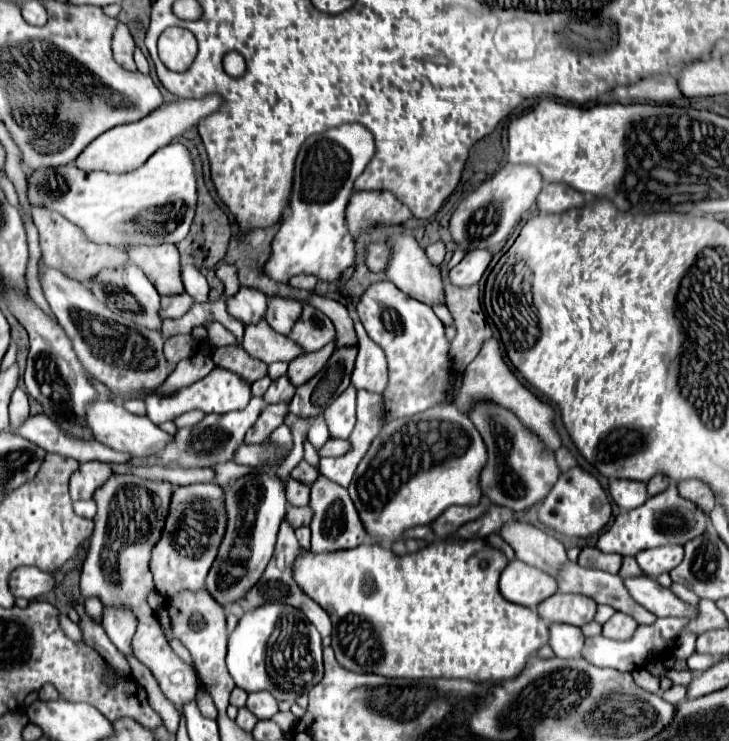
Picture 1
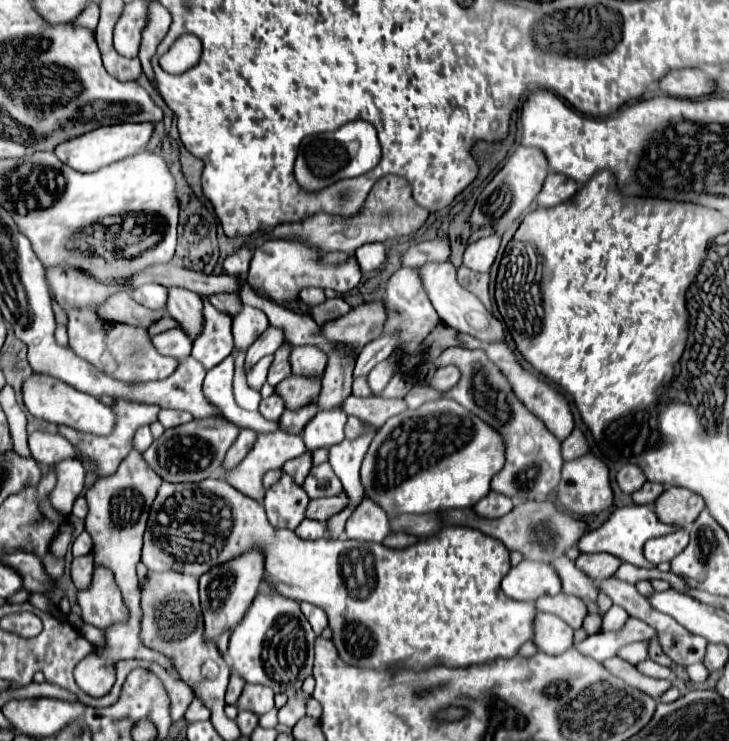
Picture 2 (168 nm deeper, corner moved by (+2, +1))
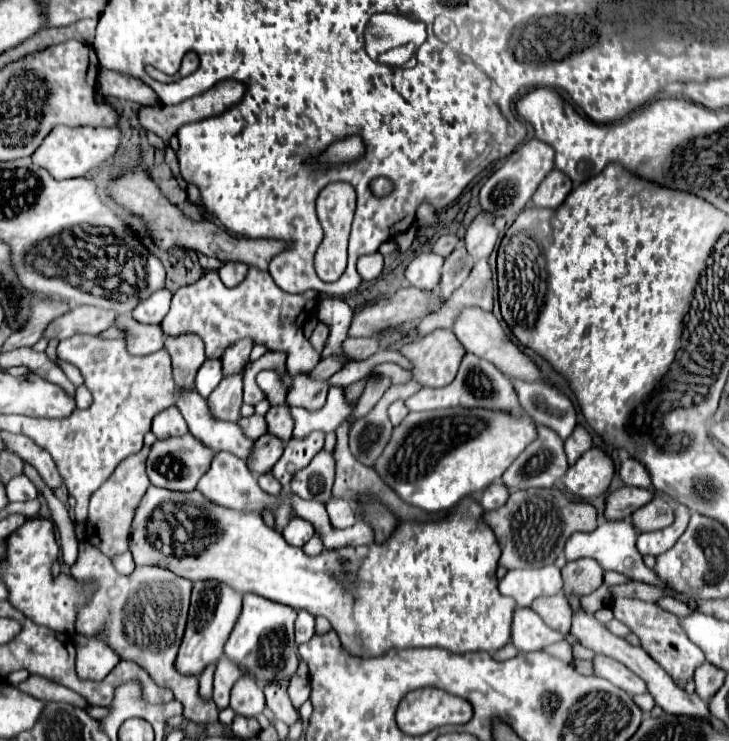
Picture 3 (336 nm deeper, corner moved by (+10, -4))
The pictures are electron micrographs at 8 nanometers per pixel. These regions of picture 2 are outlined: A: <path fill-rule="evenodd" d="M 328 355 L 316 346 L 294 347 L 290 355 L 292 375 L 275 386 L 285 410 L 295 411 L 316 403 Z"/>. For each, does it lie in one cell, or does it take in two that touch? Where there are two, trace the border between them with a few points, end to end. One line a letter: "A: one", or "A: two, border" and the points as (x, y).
A: two, border (292, 375), (304, 375), (320, 379)

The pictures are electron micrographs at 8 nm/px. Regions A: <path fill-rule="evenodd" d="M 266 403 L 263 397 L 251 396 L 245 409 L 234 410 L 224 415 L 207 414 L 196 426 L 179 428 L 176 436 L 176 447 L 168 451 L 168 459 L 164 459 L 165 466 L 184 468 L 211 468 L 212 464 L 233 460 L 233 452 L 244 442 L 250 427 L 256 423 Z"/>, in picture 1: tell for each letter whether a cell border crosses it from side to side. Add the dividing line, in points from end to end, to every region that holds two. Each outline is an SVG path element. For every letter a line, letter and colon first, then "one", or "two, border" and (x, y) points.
A: one

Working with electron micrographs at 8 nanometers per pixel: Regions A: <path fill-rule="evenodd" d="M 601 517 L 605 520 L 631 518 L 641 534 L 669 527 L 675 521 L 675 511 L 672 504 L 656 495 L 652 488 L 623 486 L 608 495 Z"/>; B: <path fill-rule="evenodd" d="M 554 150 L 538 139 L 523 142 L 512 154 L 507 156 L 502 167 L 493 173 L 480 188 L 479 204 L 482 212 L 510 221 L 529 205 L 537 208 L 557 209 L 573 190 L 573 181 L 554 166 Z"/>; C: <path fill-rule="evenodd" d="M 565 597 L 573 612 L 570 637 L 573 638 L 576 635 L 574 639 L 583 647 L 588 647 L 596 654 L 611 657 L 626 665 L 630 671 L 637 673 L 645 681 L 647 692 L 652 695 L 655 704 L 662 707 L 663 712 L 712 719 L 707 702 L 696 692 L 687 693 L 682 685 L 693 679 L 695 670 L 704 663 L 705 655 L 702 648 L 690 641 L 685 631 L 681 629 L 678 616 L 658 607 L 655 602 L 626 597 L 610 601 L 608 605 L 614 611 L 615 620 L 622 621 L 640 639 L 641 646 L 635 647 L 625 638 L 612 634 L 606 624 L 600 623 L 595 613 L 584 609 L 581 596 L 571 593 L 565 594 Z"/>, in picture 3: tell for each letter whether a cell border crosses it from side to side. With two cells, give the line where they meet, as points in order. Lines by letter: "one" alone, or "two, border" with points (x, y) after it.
A: two, border (655, 494), (646, 504), (640, 506), (631, 517)
B: two, border (554, 167), (535, 188), (530, 198), (530, 204)
C: two, border (641, 646), (675, 681), (681, 684)

